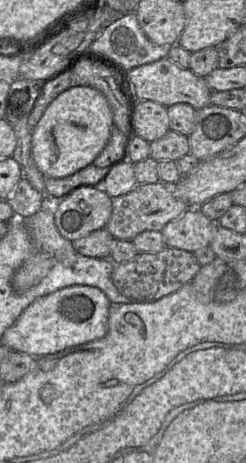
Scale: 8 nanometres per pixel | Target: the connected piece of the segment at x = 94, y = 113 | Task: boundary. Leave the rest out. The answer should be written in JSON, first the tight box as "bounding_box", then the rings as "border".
{"bounding_box":[31,86,113,178],"border":[[[73,86],[46,108],[31,134],[34,163],[43,176],[63,178],[90,165],[107,144],[113,115],[104,94],[91,86]]]}

